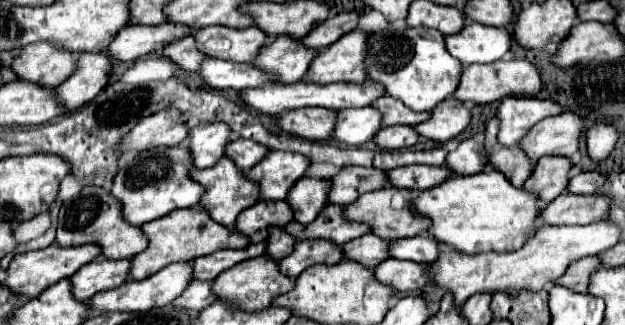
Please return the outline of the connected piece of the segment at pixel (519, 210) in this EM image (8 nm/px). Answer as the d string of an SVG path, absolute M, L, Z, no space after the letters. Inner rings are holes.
M493 168L471 176L451 176L451 180L445 180L439 188L415 192L415 200L411 200L415 216L431 220L427 234L439 244L453 246L463 254L511 252L521 248L525 236L535 228L539 208L541 204L533 194L513 188L507 178Z

